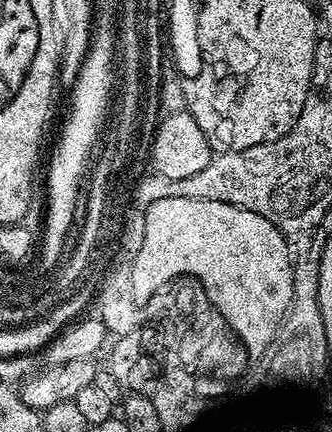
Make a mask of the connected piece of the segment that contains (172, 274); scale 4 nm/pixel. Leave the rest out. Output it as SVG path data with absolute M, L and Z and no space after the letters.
M167 197L150 201L145 213L145 234L134 259L129 297L137 306L144 305L177 279L198 281L232 328L235 339L244 345L249 358L260 357L280 330L294 295L294 253L282 231L278 231L270 219L254 211L201 197Z

